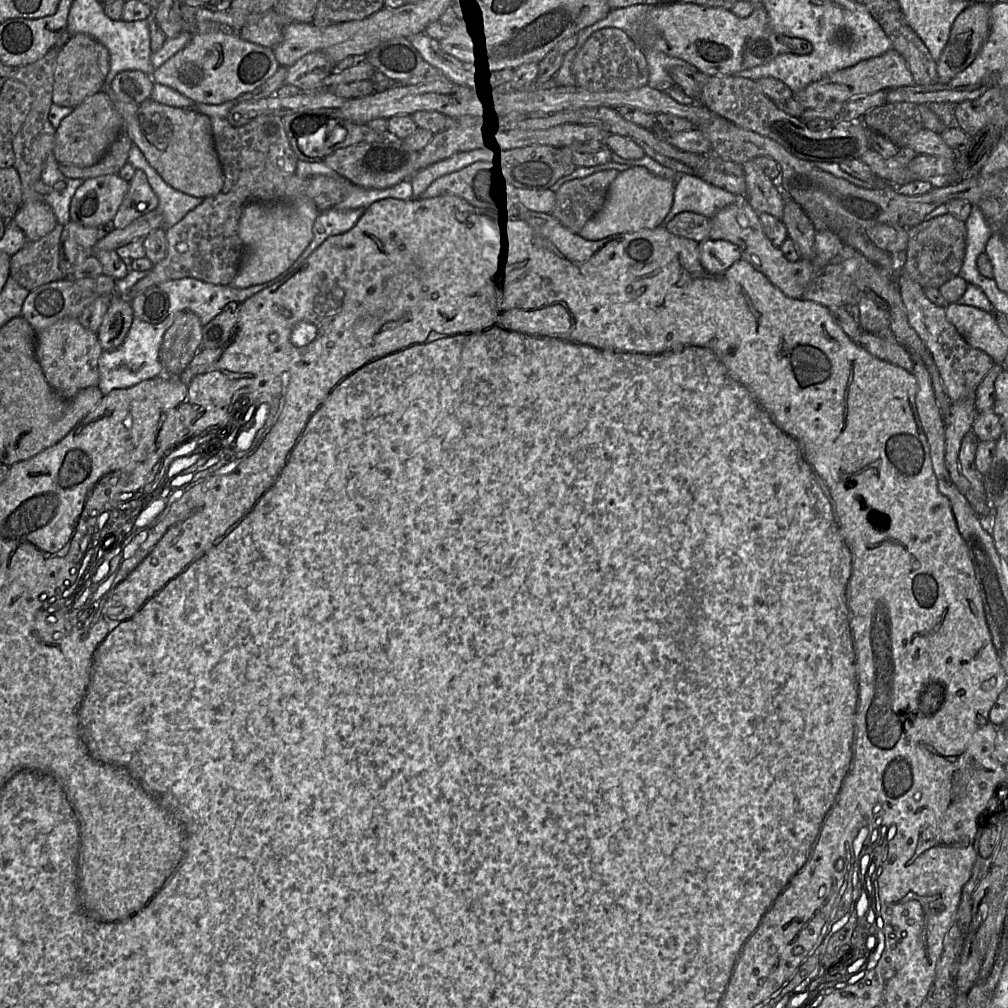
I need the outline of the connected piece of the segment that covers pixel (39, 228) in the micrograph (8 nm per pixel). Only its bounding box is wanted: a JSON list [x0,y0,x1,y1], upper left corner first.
[13,201,57,241]

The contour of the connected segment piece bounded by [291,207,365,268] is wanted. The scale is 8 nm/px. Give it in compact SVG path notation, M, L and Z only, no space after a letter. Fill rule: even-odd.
M334 207L321 211L313 225L313 238L291 268L301 263L329 236L344 233L351 229L365 209L338 210Z

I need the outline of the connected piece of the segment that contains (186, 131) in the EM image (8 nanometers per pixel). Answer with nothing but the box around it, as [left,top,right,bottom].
[126,98,224,199]

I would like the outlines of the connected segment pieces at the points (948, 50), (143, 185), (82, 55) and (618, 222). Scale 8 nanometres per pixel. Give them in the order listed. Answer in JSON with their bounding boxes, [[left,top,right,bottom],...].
[[936,2,991,85],[110,169,159,229],[52,34,109,108],[579,166,675,241]]

